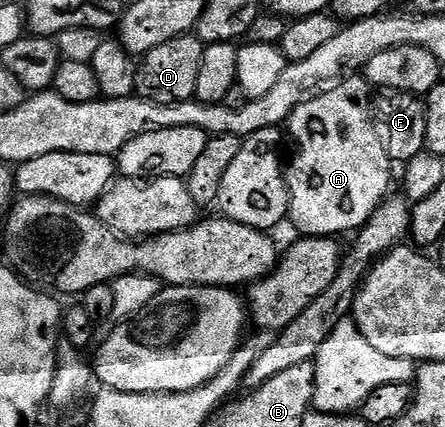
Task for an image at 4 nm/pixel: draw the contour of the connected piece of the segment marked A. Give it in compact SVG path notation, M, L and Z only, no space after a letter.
M352 74L347 78L335 84L329 92L322 92L312 97L311 100L305 100L303 104L299 104L295 110L293 110L291 116L286 121L286 132L296 139L296 144L300 147L300 153L296 156L296 161L292 164L292 172L287 173L286 179L288 181L288 216L290 217L290 224L297 228L297 233L304 236L327 236L329 238L339 237L339 232L349 232L349 234L355 233L357 230L364 227L367 220L374 214L374 210L380 203L389 195L390 189L388 189L388 183L392 180L392 168L394 169L393 161L389 160L386 150L382 146L382 142L378 138L376 133L376 126L374 123L373 113L370 111L364 103L368 100L368 92L370 93L370 85L363 75Z

